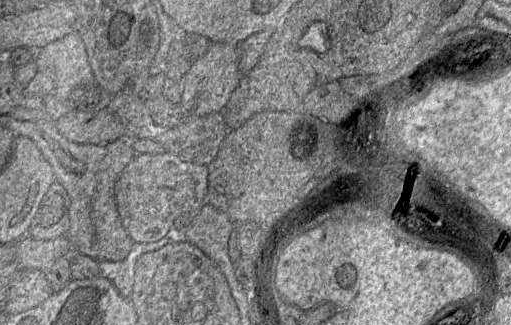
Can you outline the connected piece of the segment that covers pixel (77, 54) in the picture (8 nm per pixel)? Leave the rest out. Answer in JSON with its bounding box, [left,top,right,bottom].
[34,31,96,99]

